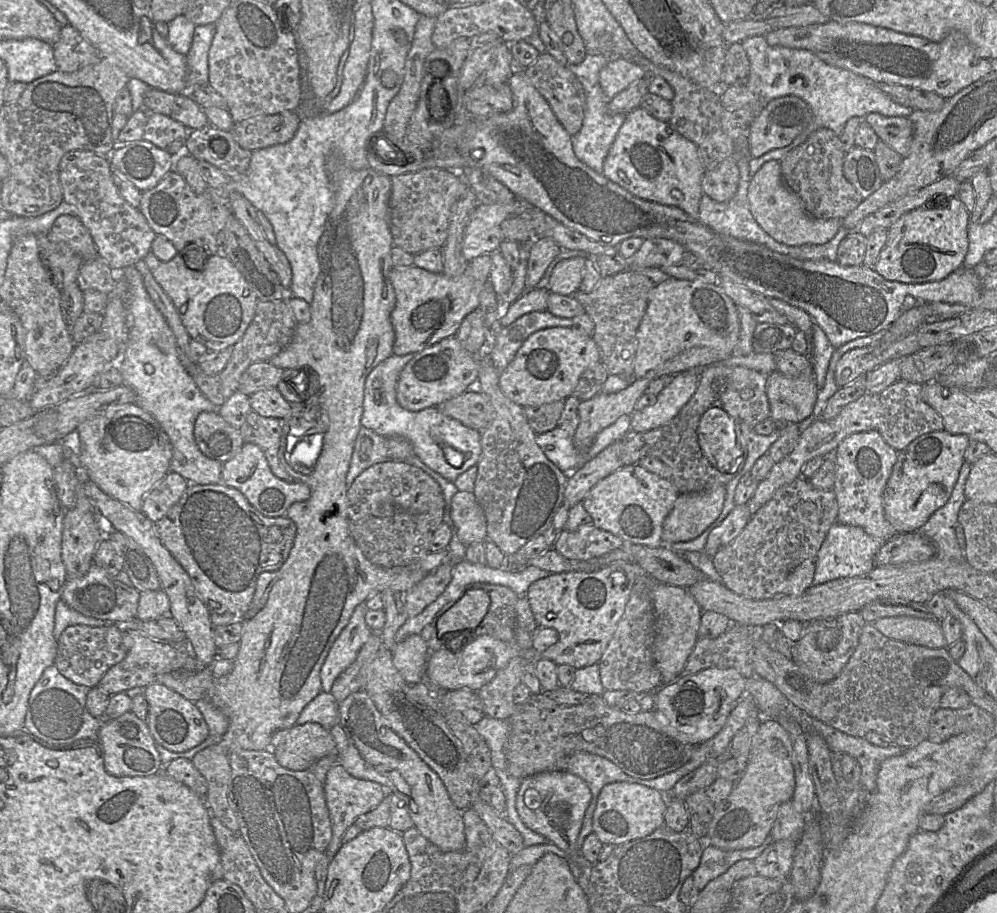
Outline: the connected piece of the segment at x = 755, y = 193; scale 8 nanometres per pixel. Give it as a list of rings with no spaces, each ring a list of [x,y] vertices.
[[[770,160],[751,176],[748,187],[750,212],[774,240],[788,246],[819,245],[831,240],[842,226],[841,219],[817,219],[809,215],[801,198],[783,181],[780,162]]]

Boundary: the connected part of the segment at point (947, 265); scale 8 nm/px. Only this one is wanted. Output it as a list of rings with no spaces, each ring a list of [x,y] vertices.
[[[955,196],[946,202],[941,201],[939,204],[929,204],[911,210],[888,229],[885,245],[879,254],[874,270],[886,280],[901,283],[942,280],[962,267],[968,249],[968,224],[969,212]]]

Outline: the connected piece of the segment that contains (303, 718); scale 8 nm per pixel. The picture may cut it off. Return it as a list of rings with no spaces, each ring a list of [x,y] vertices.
[[[321,691],[300,713],[296,724],[318,723],[326,730],[340,723],[338,703],[331,692]]]

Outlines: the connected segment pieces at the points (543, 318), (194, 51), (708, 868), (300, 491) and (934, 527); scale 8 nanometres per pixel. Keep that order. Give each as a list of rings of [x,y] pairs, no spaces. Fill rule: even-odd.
[[[548,311],[530,312],[519,317],[517,320],[506,327],[501,327],[499,325],[499,330],[496,332],[496,335],[493,335],[489,339],[488,346],[486,347],[486,353],[488,353],[488,356],[497,371],[501,373],[511,363],[519,348],[532,333],[550,327],[571,326],[572,320],[570,318],[557,317]]]
[[[216,23],[196,26],[187,57],[187,82],[181,94],[189,94],[209,83],[208,54],[216,32]]]
[[[770,833],[760,846],[749,849],[722,850],[705,843],[700,863],[692,873],[694,886],[701,891],[710,881],[725,873],[736,862],[743,859],[755,860],[773,841]]]
[[[244,443],[241,450],[229,461],[223,463],[222,482],[239,490],[261,514],[267,517],[285,516],[295,502],[310,498],[309,486],[304,483],[289,483],[276,477],[270,469],[264,452],[255,444]]]
[[[963,462],[949,500],[931,515],[919,531],[935,546],[935,557],[942,560],[966,561],[957,542],[955,527],[959,510],[967,500],[964,486],[970,467],[971,464]]]

